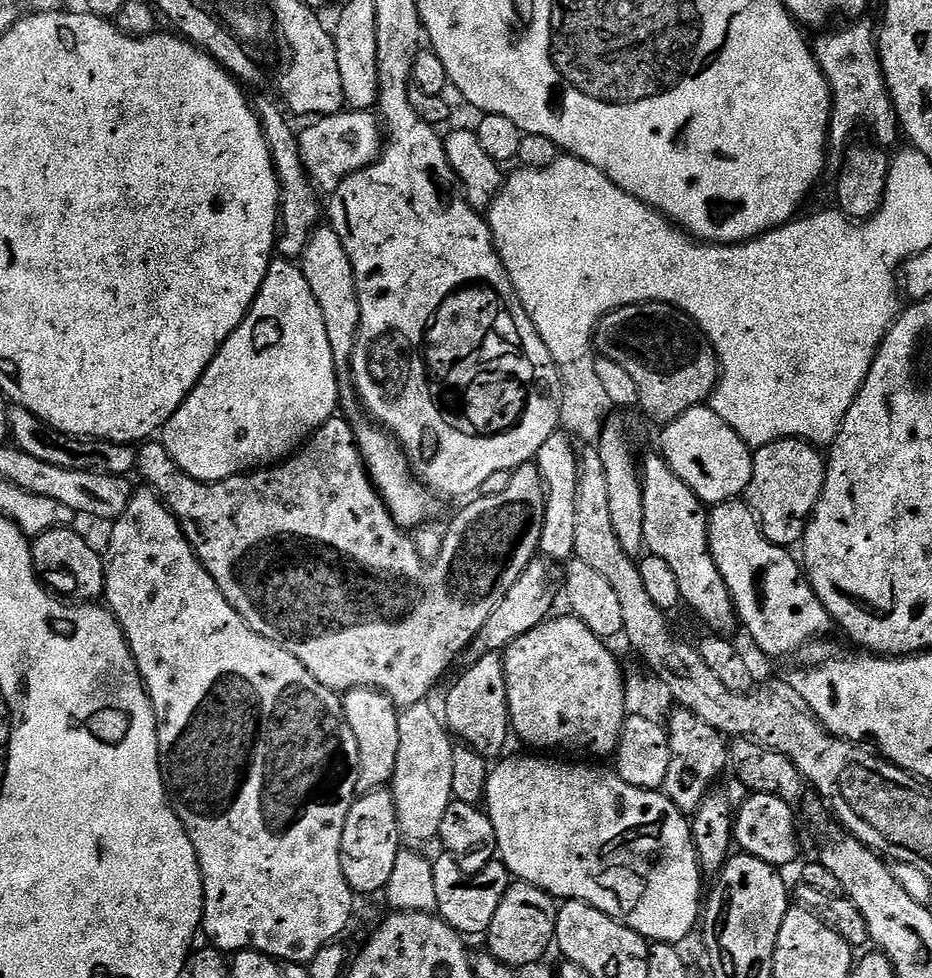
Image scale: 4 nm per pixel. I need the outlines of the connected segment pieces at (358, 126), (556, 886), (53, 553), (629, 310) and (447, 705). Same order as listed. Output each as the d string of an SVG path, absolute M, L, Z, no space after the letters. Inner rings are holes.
M341 110L332 116L311 121L309 128L300 128L300 157L313 185L324 194L336 192L350 174L370 166L382 151L382 124L375 111Z
M528 754L532 756L512 756L501 759L500 764L488 773L488 785L486 786L486 811L490 822L494 826L496 835L496 850L499 859L503 860L509 872L517 881L525 884L533 884L542 890L546 890L551 896L561 901L581 900L606 914L610 918L625 924L630 930L637 932L649 942L657 944L683 945L683 940L696 928L696 919L702 916L702 896L700 900L700 880L702 873L696 847L692 841L692 826L689 817L670 802L663 791L649 790L630 786L615 771L604 768L587 768L584 764L567 764L564 760L547 760L544 754Z
M65 526L44 532L32 540L32 564L36 568L36 575L57 597L67 598L72 602L96 602L104 594L104 562L105 557L100 556L92 549L92 544L84 536L75 532L75 527Z
M631 304L606 313L596 325L594 348L599 355L610 358L610 362L618 362L622 370L630 373L634 386L638 386L639 407L644 408L657 426L674 422L682 418L686 410L711 401L712 391L720 381L720 360L714 346L690 316L669 304Z
M499 655L483 656L480 660L471 661L469 668L457 678L444 700L442 719L449 733L459 743L467 744L468 747L478 750L486 758L500 758L505 755L504 747L510 740L510 721L508 718L508 691L506 690L506 674L504 673L504 661Z

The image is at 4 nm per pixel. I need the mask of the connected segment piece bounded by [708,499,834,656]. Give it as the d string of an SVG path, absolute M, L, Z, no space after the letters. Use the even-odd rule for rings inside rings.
M727 500L711 509L708 545L732 595L739 623L766 655L796 652L819 632L834 628L834 621L812 589L801 561L797 557L795 560L787 547L770 542L762 534L760 523L747 503Z

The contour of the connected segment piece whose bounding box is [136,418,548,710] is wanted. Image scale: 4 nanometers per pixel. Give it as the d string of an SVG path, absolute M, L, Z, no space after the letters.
M333 418L326 421L313 436L308 437L299 451L275 466L231 476L213 484L204 484L200 480L190 478L180 469L178 462L170 458L170 454L160 442L141 443L136 454L136 462L138 476L144 479L141 481L158 493L160 499L168 505L168 509L176 515L176 521L182 526L184 537L192 543L192 549L196 551L200 561L214 578L214 582L218 582L222 594L226 594L226 602L230 602L230 606L234 606L234 610L242 614L250 630L262 634L262 638L270 638L270 642L278 642L282 650L290 650L290 654L294 654L294 658L298 658L298 662L302 662L302 666L306 666L306 670L310 670L310 674L314 674L314 678L318 678L318 682L322 682L322 686L326 686L330 691L343 694L352 688L377 688L379 692L386 693L400 710L429 699L432 687L447 674L448 667L459 656L463 657L467 653L472 639L479 634L482 626L486 626L486 618L490 618L490 614L498 610L502 598L510 594L510 586L518 582L522 570L526 570L528 563L537 555L548 501L544 490L544 479L536 469L535 463L523 464L512 472L510 486L506 486L502 494L480 496L468 502L473 504L466 505L453 518L452 524L447 525L448 533L444 539L442 554L438 554L438 558L429 563L418 554L415 539L394 522L390 510L384 505L384 500L376 491L376 487L372 485L368 469L364 467L364 460L360 456L360 447L356 444L356 436L352 433L352 425L347 419Z

